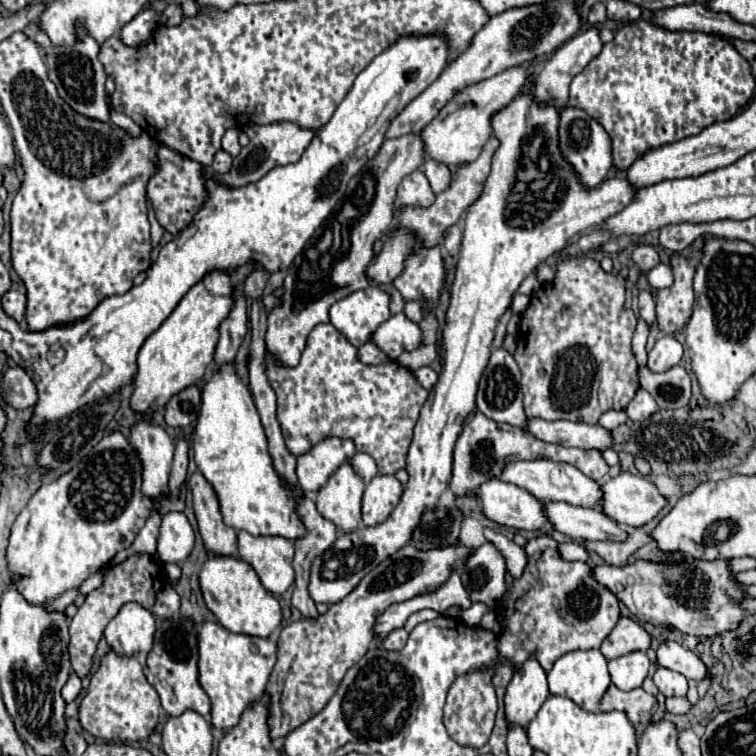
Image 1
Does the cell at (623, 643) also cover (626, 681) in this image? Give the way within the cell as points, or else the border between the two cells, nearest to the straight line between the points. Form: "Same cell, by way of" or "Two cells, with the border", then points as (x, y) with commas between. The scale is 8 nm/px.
Two cells, with the border (608, 660), (616, 659), (617, 657), (623, 657), (623, 655), (628, 655), (629, 653), (634, 653), (635, 651), (645, 652)

